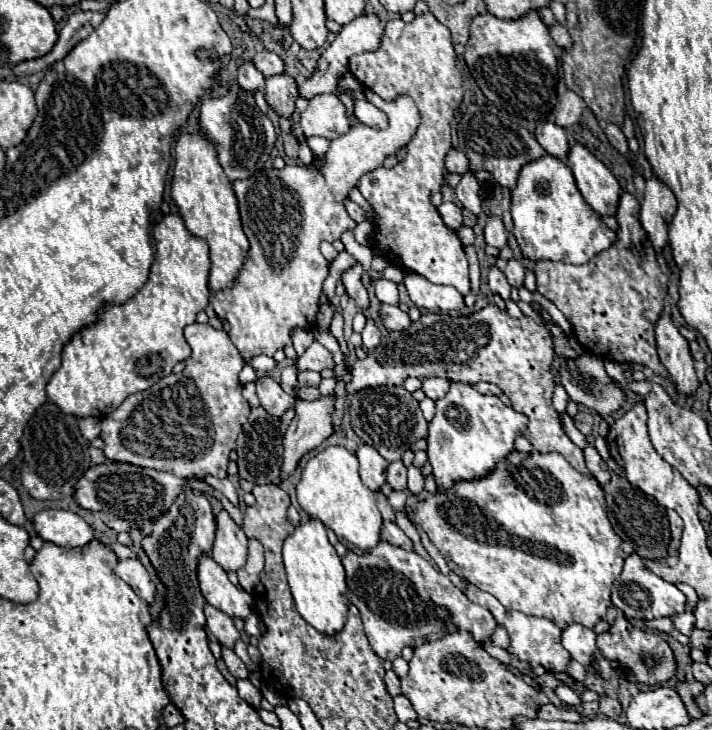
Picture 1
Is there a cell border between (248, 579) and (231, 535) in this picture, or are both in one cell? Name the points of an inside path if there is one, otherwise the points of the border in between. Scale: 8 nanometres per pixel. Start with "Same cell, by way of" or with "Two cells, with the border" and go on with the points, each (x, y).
Two cells, with the border (236, 572), (243, 568), (243, 566), (245, 566), (246, 564), (248, 556), (248, 539)

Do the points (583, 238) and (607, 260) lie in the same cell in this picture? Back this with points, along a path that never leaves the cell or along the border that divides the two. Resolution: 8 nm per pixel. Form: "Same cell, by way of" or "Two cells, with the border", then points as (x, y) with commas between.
Two cells, with the border (535, 263), (541, 260), (552, 260), (565, 261), (574, 265), (586, 264), (599, 252), (610, 248), (616, 242), (616, 232)

